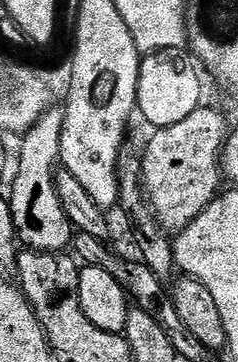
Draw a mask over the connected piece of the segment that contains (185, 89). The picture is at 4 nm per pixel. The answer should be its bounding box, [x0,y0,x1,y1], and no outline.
[136,49,202,128]

